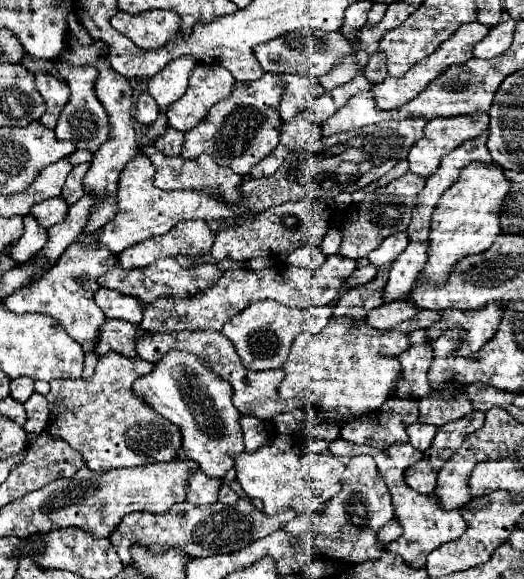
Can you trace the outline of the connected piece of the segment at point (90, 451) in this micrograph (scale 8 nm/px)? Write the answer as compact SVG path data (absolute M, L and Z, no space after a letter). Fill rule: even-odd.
M107 352L99 358L91 378L51 380L51 390L45 396L49 404L47 432L79 450L91 470L173 460L175 452L181 448L181 432L169 420L145 406L131 390L133 382L151 370L153 364L141 358L125 358L123 354Z

